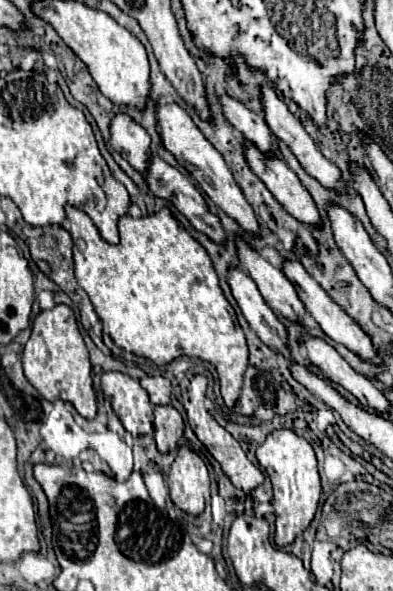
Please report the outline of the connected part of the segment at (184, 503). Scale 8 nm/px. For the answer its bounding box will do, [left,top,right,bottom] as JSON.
[168,448,210,516]

